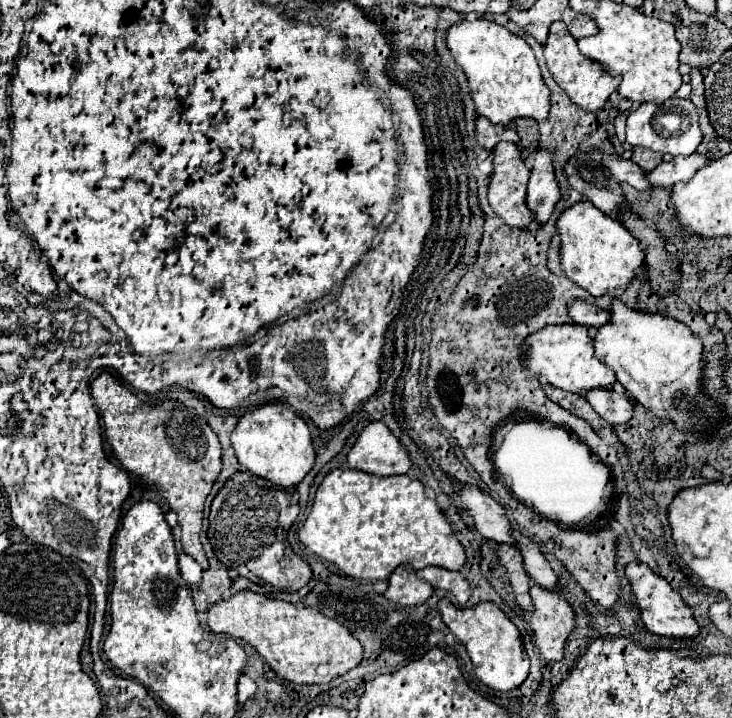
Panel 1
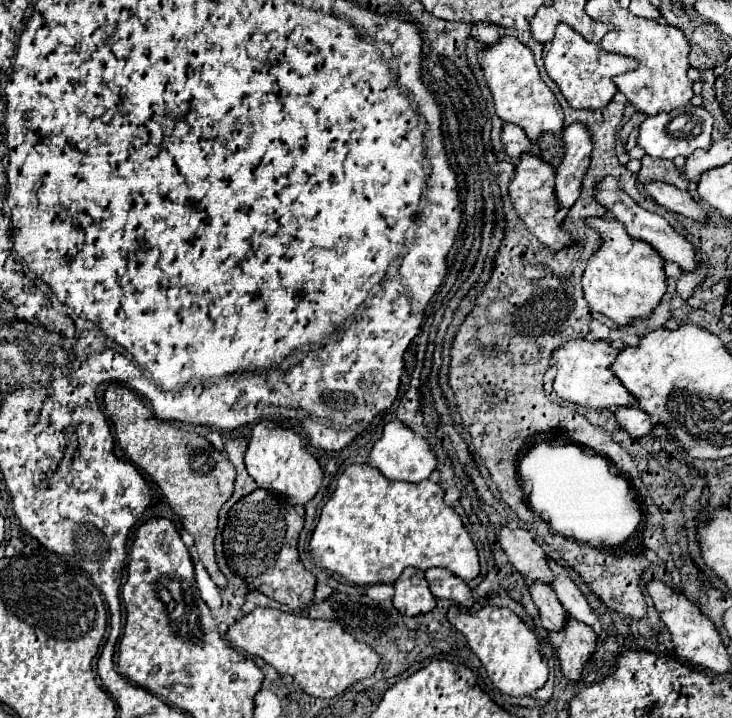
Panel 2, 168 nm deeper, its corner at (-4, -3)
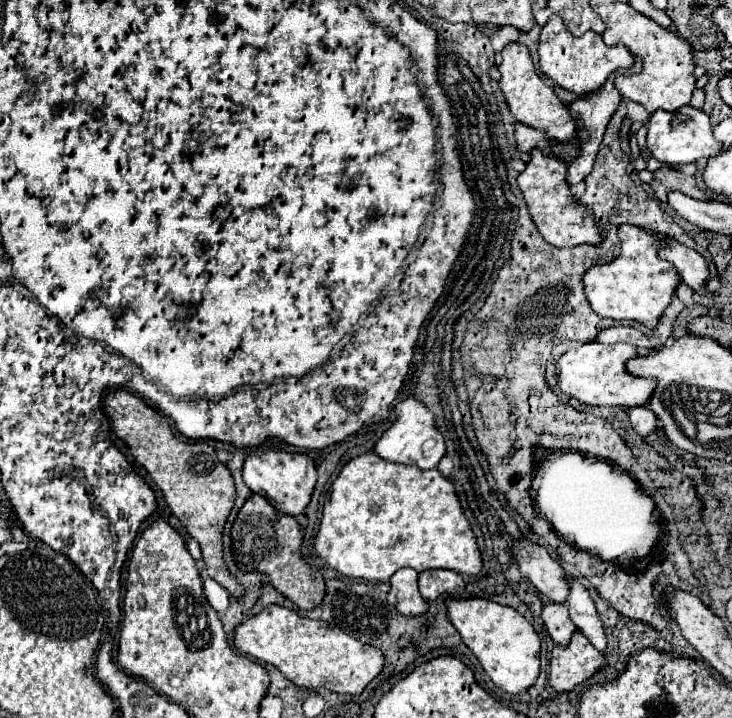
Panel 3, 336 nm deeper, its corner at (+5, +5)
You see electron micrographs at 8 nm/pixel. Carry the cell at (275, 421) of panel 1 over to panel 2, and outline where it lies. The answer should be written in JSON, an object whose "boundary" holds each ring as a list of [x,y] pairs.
{"boundary":[[[270,421],[258,423],[252,429],[252,439],[250,439],[250,445],[246,449],[244,461],[246,461],[248,475],[262,489],[278,491],[292,505],[304,507],[318,493],[318,489],[322,485],[322,469],[320,469],[318,461],[308,453],[306,441],[290,429],[274,427],[274,423],[270,423]]]}

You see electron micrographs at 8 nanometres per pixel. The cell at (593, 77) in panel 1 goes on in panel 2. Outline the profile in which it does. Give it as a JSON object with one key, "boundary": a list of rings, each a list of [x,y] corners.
{"boundary":[[[560,23],[556,27],[556,35],[550,41],[548,55],[544,59],[544,69],[546,69],[548,77],[558,85],[558,89],[562,91],[566,101],[576,109],[606,107],[616,93],[616,85],[612,79],[626,71],[634,71],[636,67],[638,67],[636,59],[602,51],[600,45],[592,45],[592,43],[584,41],[582,35],[576,33],[566,23]]]}

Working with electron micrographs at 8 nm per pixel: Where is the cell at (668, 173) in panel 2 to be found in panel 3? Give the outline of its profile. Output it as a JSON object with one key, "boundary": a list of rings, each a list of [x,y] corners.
{"boundary":[[[663,163],[661,169],[653,171],[653,181],[649,183],[651,189],[655,191],[659,201],[667,201],[667,193],[671,189],[681,191],[693,199],[705,199],[705,193],[695,185],[695,179],[689,175],[683,175],[681,171],[669,167],[667,163]]]}

